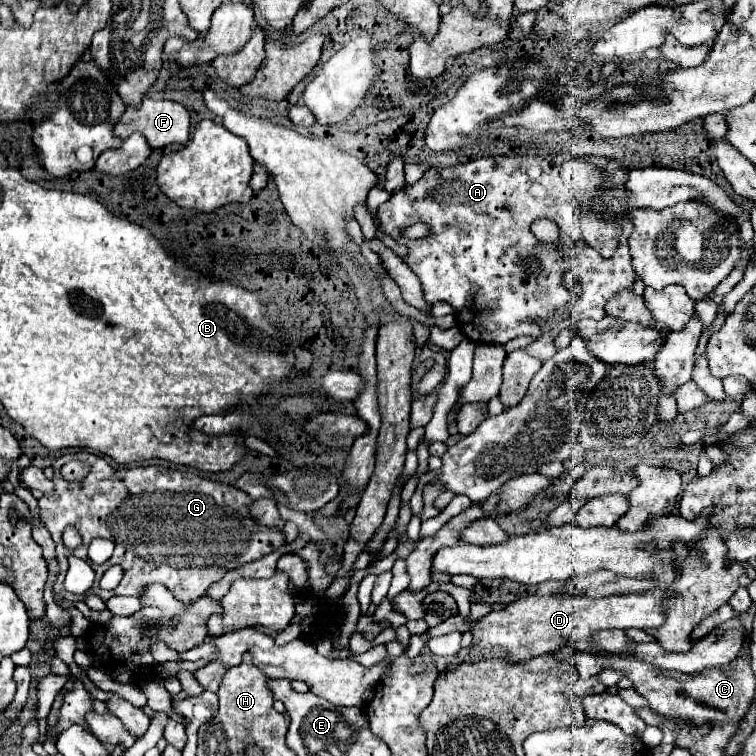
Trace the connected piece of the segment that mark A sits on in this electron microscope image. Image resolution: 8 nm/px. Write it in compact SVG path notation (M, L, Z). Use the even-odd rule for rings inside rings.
M557 153L557 155L529 155L529 157L485 157L477 161L469 161L465 165L445 167L445 169L429 169L427 175L415 183L415 193L395 191L387 203L381 203L377 207L377 221L379 229L393 237L397 243L403 243L409 247L407 265L413 269L413 273L421 279L423 285L423 297L427 303L447 301L457 309L457 319L465 315L465 325L461 325L461 331L467 339L475 343L495 343L505 345L509 339L515 339L519 335L541 335L541 327L533 323L533 319L549 319L553 333L557 335L565 323L557 323L553 317L553 311L563 309L571 303L573 309L573 323L577 323L583 317L589 319L601 319L605 317L603 301L613 297L617 291L633 283L631 279L607 279L603 277L601 289L597 287L591 291L591 299L579 299L572 295L565 287L563 275L565 269L559 251L545 241L539 241L531 233L531 223L535 219L545 217L545 209L551 207L551 201L569 201L569 189L561 181L561 165L567 161L569 155ZM423 221L431 227L431 235L415 241L401 237L399 229L411 223ZM527 259L537 259L541 273L539 275L525 275L527 273Z

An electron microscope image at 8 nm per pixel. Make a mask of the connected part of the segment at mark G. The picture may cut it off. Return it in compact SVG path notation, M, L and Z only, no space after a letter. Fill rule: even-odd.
M85 451L55 459L53 469L55 489L39 499L39 511L57 545L59 573L51 589L53 597L61 597L73 605L77 601L85 601L89 595L99 595L103 601L115 595L143 595L145 587L151 583L163 583L179 601L193 603L203 597L203 591L211 583L219 581L227 571L249 561L257 561L285 543L285 535L281 531L263 527L251 519L247 505L253 499L249 495L231 485L203 479L191 471L177 471L161 465L115 469L103 457ZM72 459L91 465L91 473L79 483L69 483L59 475L61 465ZM133 489L139 489L139 495L133 495ZM67 525L75 525L83 539L83 545L75 551L65 549L61 541ZM95 537L111 539L115 543L115 553L109 563L91 563L97 577L87 595L71 595L63 587L67 557L75 553L75 557L87 561L87 547ZM117 563L123 567L125 575L117 589L103 591L99 587L101 575Z

